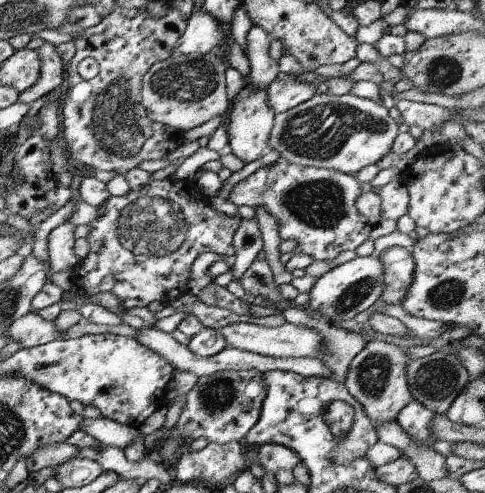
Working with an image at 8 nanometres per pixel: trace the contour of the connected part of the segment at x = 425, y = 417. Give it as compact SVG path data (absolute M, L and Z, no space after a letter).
M411 399L396 414L397 422L410 434L416 443L431 445L436 440L430 433L428 422L433 413L420 402Z

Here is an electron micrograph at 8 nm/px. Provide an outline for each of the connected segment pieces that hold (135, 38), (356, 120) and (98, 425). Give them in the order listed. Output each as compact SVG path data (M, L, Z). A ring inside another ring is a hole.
M176 2L165 5L167 8L161 18L150 16L145 6L132 9L115 6L97 25L82 30L77 27L73 29L73 35L78 36L74 40L75 54L66 64L63 74L68 88L63 96L61 130L67 144L67 153L70 151L69 160L76 167L123 175L123 172L135 168L141 161L159 160L178 147L179 131L150 119L140 105L142 76L154 62L172 54L174 44L186 27L186 22L176 9ZM83 60L91 66L93 62L97 64L97 74L88 80L81 79L77 73L77 63L79 61L81 64Z
M315 93L309 100L282 113L274 114L268 147L279 154L278 160L292 165L329 169L343 174L357 172L363 166L375 164L390 149L398 133L397 124L389 117L387 109L388 103L377 104L370 99L349 93L344 95Z
M101 416L94 419L84 418L79 421L78 430L82 430L99 445L117 447L123 450L137 434L139 430L118 422L110 421Z

